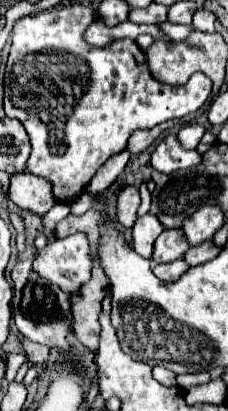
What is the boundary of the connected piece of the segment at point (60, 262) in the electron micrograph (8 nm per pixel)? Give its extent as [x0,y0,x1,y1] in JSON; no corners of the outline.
[34,232,92,296]

